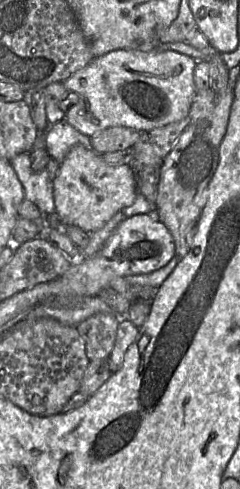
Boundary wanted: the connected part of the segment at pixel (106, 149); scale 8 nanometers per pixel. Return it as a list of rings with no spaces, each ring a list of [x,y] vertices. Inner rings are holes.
[[[115,126],[98,132],[90,141],[93,150],[102,155],[132,147],[139,140],[140,134],[133,128]]]

